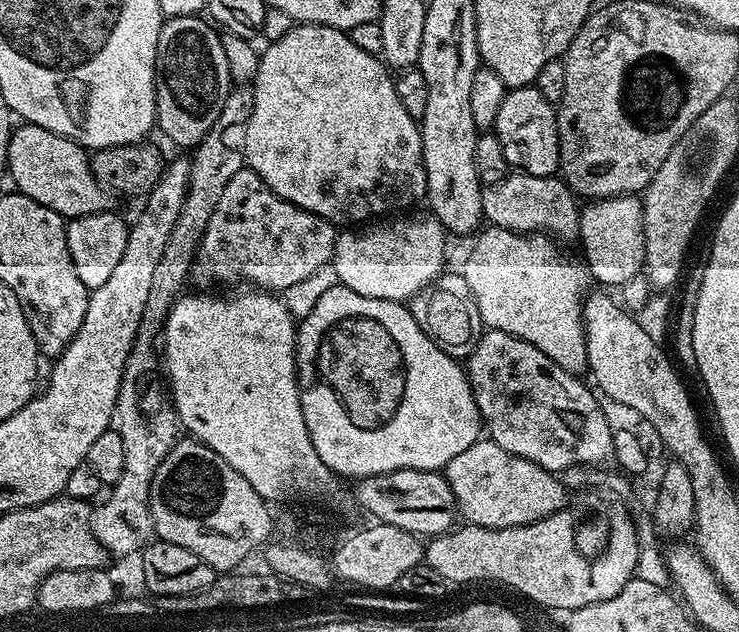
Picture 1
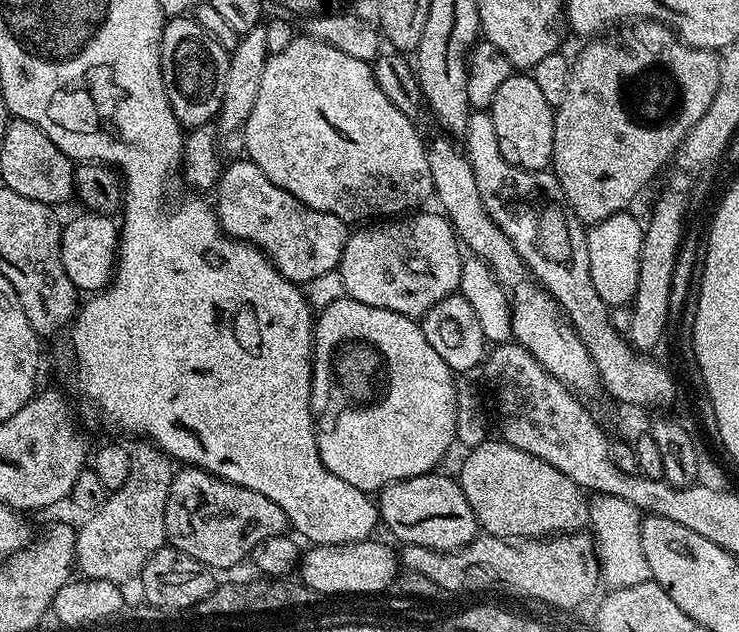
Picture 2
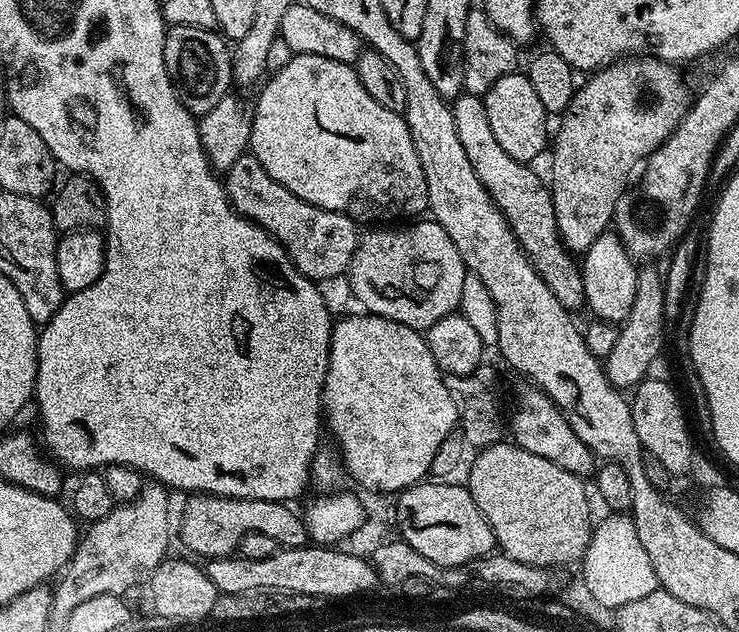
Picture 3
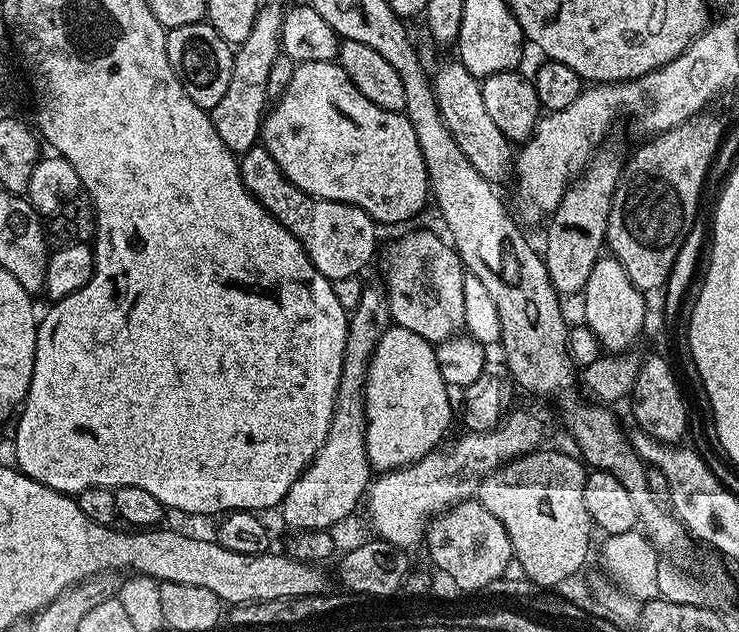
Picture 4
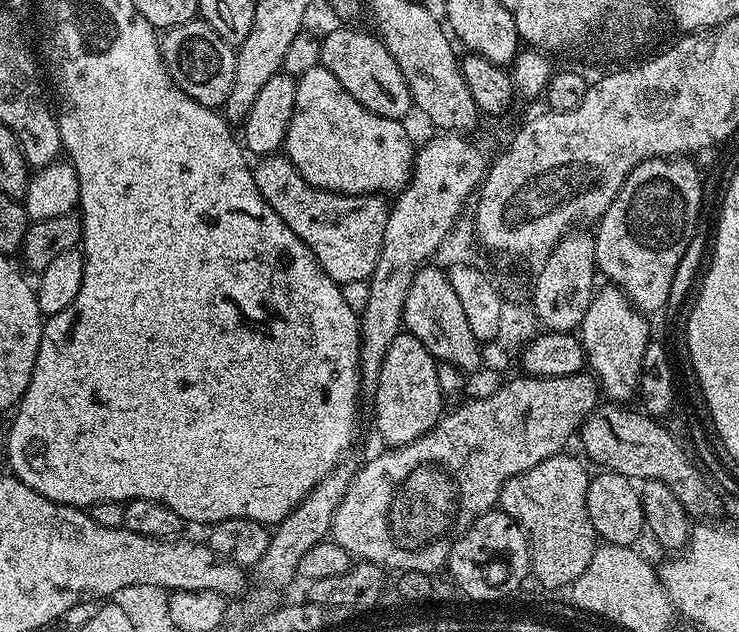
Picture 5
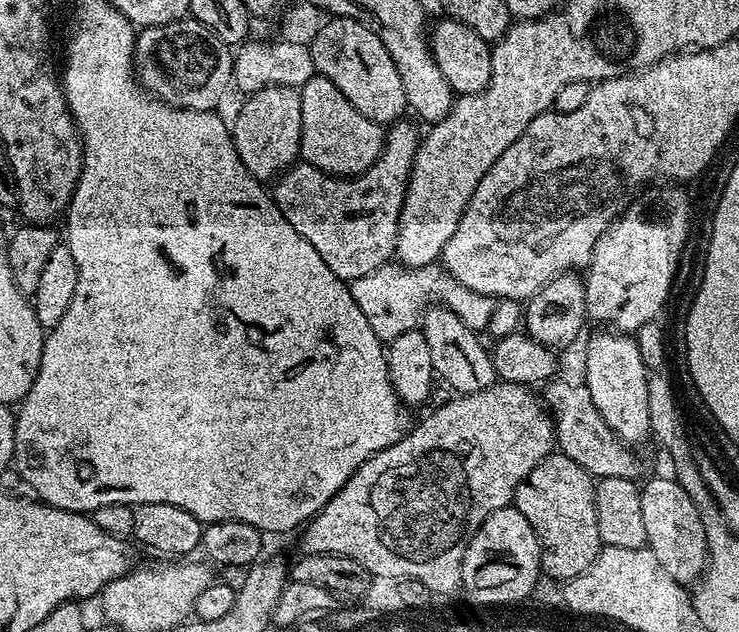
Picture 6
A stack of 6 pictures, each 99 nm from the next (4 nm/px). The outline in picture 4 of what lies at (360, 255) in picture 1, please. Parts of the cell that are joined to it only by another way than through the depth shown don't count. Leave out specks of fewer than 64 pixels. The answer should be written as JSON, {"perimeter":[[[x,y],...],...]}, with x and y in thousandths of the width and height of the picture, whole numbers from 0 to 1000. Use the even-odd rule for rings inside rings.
{"perimeter":[[[558,367],[553,373],[533,381],[520,405],[520,443],[517,441],[525,489],[530,498],[529,511],[537,519],[560,522],[560,528],[576,535],[586,547],[618,530],[629,517],[631,497],[631,472],[625,465],[631,426],[622,416],[617,394],[597,373],[589,373],[585,367]]]}

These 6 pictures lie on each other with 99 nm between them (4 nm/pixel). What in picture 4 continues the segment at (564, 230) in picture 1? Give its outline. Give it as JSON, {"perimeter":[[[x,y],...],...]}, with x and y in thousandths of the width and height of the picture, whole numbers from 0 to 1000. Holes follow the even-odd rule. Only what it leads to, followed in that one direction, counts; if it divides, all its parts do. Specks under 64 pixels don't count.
{"perimeter":[[[621,98],[601,101],[591,114],[583,116],[585,141],[593,161],[593,174],[598,180],[598,193],[614,212],[614,225],[620,225],[620,237],[631,244],[633,255],[662,285],[666,293],[677,294],[682,283],[696,272],[696,241],[690,223],[668,199],[663,180],[658,180],[658,161],[652,161],[651,128],[639,120]]]}

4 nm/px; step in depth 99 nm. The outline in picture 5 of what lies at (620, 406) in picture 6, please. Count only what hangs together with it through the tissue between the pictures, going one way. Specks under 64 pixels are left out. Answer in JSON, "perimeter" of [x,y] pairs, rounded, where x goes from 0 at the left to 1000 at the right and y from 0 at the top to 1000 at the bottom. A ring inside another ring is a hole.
{"perimeter":[[[817,453],[802,467],[798,491],[782,521],[790,546],[790,568],[805,595],[813,622],[828,636],[854,634],[862,609],[862,590],[869,585],[869,560],[880,543],[877,513],[865,487],[832,453]],[[813,460],[813,462],[812,462]],[[871,505],[871,506],[870,506]]]}

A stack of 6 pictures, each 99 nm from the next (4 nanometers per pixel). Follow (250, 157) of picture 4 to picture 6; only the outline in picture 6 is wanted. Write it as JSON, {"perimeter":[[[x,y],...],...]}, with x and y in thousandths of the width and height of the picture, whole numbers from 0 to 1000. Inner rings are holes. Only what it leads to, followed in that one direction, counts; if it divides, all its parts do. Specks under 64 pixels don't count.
{"perimeter":[[[543,187],[524,204],[520,236],[509,258],[501,261],[487,278],[449,278],[422,259],[402,256],[388,272],[379,274],[367,293],[368,316],[376,332],[382,332],[387,351],[392,351],[392,358],[398,358],[398,364],[403,364],[403,370],[409,370],[409,377],[414,377],[414,383],[419,383],[419,389],[436,402],[436,415],[441,415],[441,421],[447,421],[457,440],[468,446],[483,443],[512,427],[535,407],[539,351],[558,274],[558,258],[563,239],[568,236],[570,220],[570,204],[563,204],[552,187]]]}

